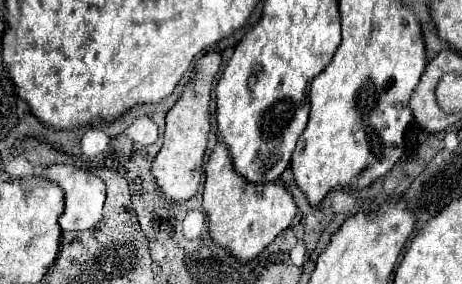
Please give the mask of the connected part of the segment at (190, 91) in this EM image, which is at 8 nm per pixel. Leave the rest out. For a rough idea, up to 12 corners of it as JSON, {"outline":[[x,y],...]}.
{"outline":[[221,53],[167,113],[151,173],[165,207],[195,197]]}

